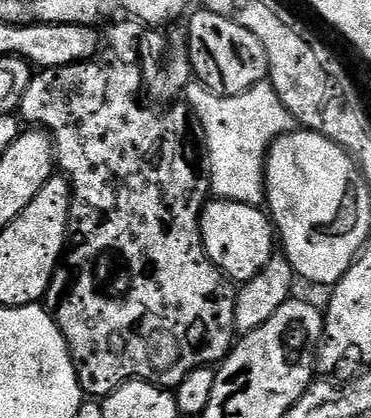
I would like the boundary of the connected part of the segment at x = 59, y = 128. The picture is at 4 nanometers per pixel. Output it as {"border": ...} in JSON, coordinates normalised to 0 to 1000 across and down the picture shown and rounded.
{"border":[[[334,43],[313,62],[315,67],[302,77],[302,108],[294,115],[288,108],[256,139],[229,144],[221,153],[100,170],[89,179],[81,206],[70,211],[70,225],[49,261],[67,299],[135,311],[159,409],[194,433],[194,500],[183,533],[183,572],[191,591],[216,593],[218,612],[205,622],[205,641],[183,651],[183,672],[173,679],[173,701],[151,718],[146,754],[151,778],[159,780],[162,797],[173,801],[173,816],[194,849],[205,892],[216,900],[216,926],[248,952],[286,950],[310,928],[326,928],[350,909],[394,909],[431,921],[434,928],[469,933],[523,885],[590,873],[625,840],[631,816],[642,804],[636,792],[639,691],[628,672],[593,651],[588,636],[577,636],[577,627],[555,608],[539,567],[539,514],[550,490],[566,476],[566,431],[553,414],[550,421],[539,414],[539,402],[528,395],[534,335],[531,328],[528,335],[518,328],[520,289],[512,285],[512,261],[496,244],[447,261],[445,268],[429,268],[426,261],[399,251],[399,201],[388,194],[388,170],[418,144],[445,141],[442,105],[426,89],[407,86],[399,79],[407,74],[375,48]]]}

